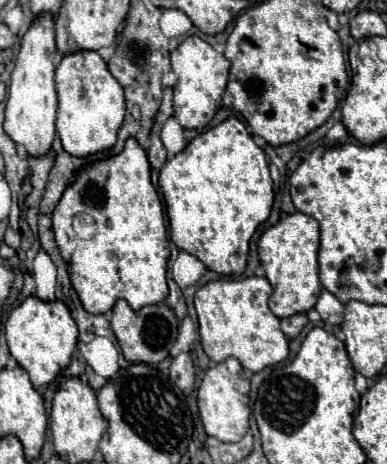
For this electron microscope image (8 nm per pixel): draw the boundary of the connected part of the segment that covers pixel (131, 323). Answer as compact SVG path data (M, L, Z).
M121 299L113 307L111 329L119 341L123 357L131 363L161 363L169 357L169 349L177 341L177 319L165 303L147 305L141 311L133 311L127 301Z

